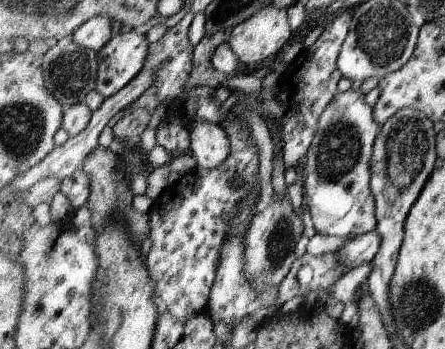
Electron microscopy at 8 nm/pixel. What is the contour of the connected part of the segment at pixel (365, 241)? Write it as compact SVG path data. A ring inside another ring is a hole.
M374 231L362 233L352 240L348 240L338 249L339 262L348 270L356 268L361 264L370 263L376 256L380 246L380 235Z

